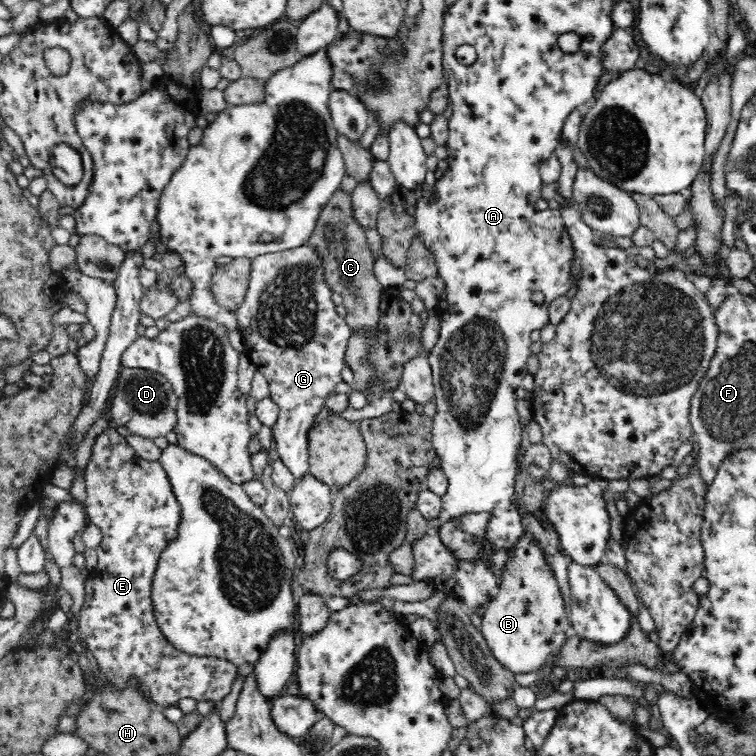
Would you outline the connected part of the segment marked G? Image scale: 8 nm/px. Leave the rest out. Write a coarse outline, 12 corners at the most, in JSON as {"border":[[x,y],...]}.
{"border":[[307,243],[252,258],[234,311],[296,482],[352,334]]}

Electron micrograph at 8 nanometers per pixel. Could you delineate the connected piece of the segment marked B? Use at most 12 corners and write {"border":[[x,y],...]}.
{"border":[[508,548],[481,634],[514,675],[574,635],[547,550]]}

